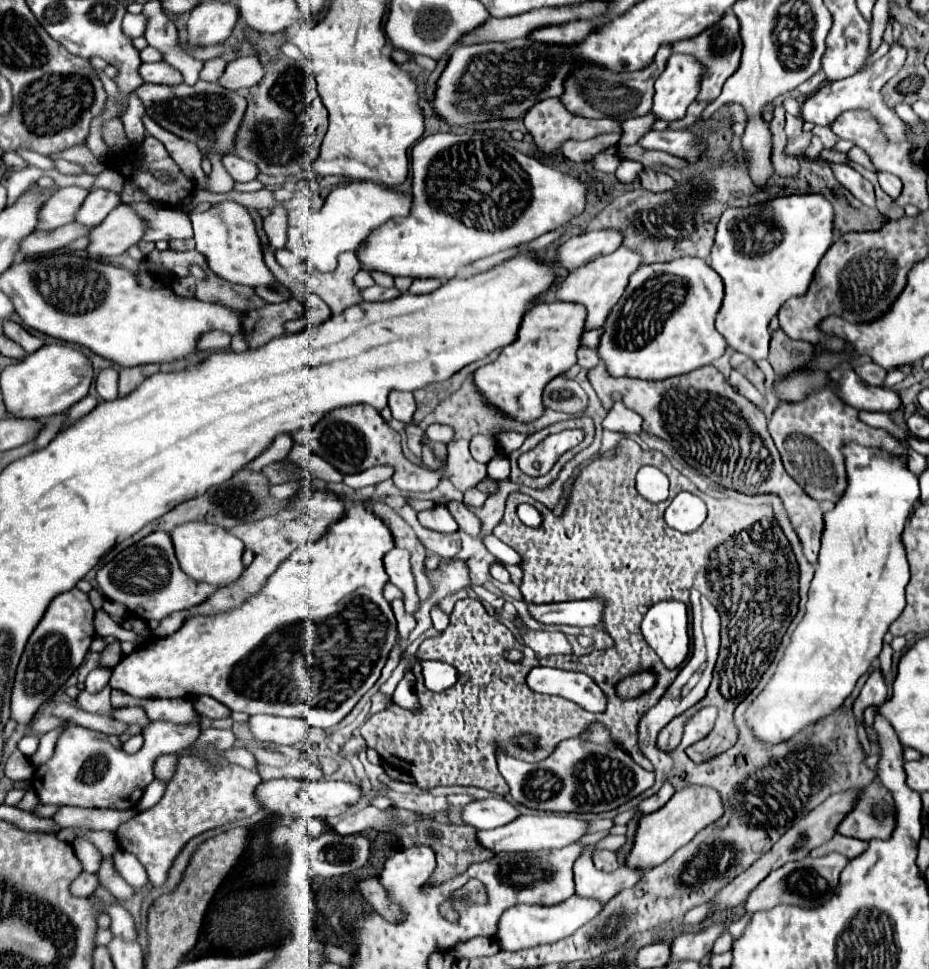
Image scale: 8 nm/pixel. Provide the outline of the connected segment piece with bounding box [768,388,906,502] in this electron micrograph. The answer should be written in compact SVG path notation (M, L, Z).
M816 390L814 394L806 396L802 402L780 402L778 408L774 410L772 418L768 420L768 432L782 456L786 472L816 500L830 500L836 502L844 490L846 490L846 470L844 470L844 456L840 452L842 442L858 442L862 446L878 446L888 452L898 454L902 460L906 460L904 448L886 432L880 428L872 428L858 418L858 410L846 406L832 390Z

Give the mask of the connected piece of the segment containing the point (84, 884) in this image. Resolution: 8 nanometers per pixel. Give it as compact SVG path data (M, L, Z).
M82 872L72 884L70 884L70 892L74 896L90 896L94 894L98 886L98 878L94 874L88 874L88 872Z

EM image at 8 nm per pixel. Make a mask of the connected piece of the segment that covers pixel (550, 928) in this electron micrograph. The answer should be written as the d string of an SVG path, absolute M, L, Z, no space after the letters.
M572 896L566 902L556 904L556 906L528 906L528 904L512 906L500 918L500 926L498 926L500 948L514 952L514 950L532 948L538 944L558 942L558 940L574 934L582 924L590 922L590 918L596 918L602 912L602 906L606 906L606 904L598 902L598 900L582 898L582 896Z

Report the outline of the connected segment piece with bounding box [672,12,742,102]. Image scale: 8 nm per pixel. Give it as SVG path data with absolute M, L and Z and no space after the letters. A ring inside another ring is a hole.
M726 12L714 26L706 28L702 34L694 36L694 38L686 38L682 42L674 42L672 44L672 52L678 54L688 54L692 58L696 58L702 66L704 66L704 74L702 74L702 82L700 82L700 92L696 96L698 102L712 102L718 98L724 82L734 74L734 70L738 70L740 66L740 58L742 58L742 38L740 38L740 26L738 26L738 18L732 12Z

